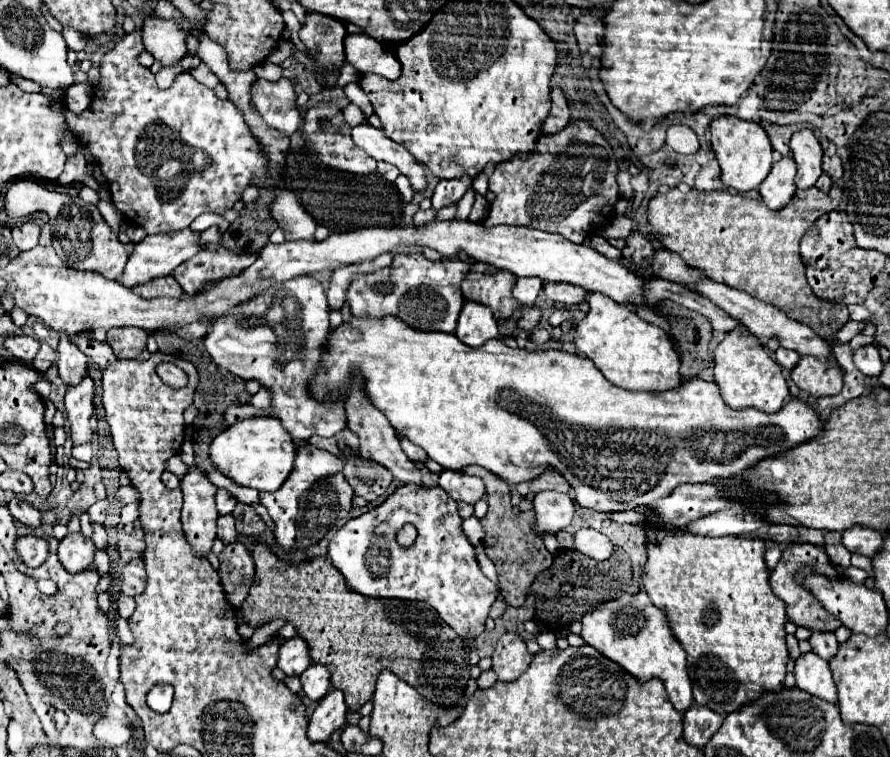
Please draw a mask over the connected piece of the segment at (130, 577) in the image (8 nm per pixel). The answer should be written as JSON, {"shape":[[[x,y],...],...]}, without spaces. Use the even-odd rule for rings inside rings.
{"shape":[[[130,560],[122,570],[122,592],[136,596],[146,590],[146,570],[142,560]]]}

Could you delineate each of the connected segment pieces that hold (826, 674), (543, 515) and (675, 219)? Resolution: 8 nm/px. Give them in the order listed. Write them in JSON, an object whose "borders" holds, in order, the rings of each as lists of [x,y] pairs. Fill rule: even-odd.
{"borders":[[[[804,652],[798,656],[794,666],[796,686],[830,702],[836,702],[836,684],[832,680],[828,662],[814,652]]],[[[548,490],[540,492],[534,498],[534,512],[536,512],[536,526],[534,530],[538,534],[564,530],[574,516],[574,500],[568,494]]],[[[832,184],[828,194],[816,186],[798,190],[792,202],[780,212],[770,210],[762,200],[744,198],[726,190],[700,192],[692,188],[682,194],[678,188],[672,188],[650,200],[648,220],[652,234],[664,248],[680,254],[688,266],[704,270],[714,282],[724,282],[776,306],[792,320],[810,326],[814,332],[818,330],[818,336],[830,338],[850,320],[848,308],[830,300],[818,300],[812,294],[800,256],[800,240],[822,214],[844,210],[846,206],[848,200],[836,184]]]]}

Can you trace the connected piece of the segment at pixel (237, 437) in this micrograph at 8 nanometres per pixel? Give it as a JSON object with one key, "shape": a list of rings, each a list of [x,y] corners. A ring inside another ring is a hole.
{"shape":[[[262,416],[240,420],[218,434],[214,438],[214,446],[210,444],[210,458],[218,470],[236,484],[256,488],[260,492],[276,492],[294,468],[296,450],[298,446],[294,438],[282,428],[282,422],[278,418]]]}

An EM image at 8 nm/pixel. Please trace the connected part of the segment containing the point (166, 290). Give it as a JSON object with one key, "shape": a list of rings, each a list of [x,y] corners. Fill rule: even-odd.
{"shape":[[[160,276],[160,278],[154,278],[146,284],[140,284],[140,286],[134,286],[132,288],[136,294],[140,296],[146,296],[146,298],[156,298],[156,296],[182,296],[182,288],[178,286],[178,282],[174,280],[174,276]]]}

